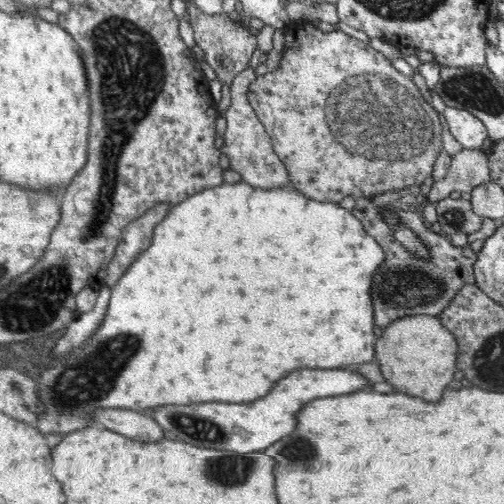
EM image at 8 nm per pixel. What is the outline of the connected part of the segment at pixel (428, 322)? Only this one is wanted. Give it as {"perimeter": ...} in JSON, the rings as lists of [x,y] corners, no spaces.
{"perimeter":[[[414,316],[392,322],[380,340],[374,344],[376,362],[380,364],[382,376],[398,392],[408,396],[420,396],[424,400],[442,400],[444,392],[454,386],[458,374],[458,338],[442,326],[438,318]]]}

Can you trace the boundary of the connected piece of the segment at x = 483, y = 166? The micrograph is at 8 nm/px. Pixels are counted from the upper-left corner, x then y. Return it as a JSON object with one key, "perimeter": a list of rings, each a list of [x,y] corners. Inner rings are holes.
{"perimeter":[[[462,150],[450,162],[450,170],[442,182],[434,182],[424,192],[426,202],[438,204],[446,198],[452,198],[456,192],[472,194],[478,186],[490,184],[492,180],[492,156],[490,152]]]}

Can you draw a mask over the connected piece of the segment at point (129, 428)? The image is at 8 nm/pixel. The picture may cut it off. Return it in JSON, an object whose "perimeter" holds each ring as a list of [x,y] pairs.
{"perimeter":[[[104,412],[98,422],[136,442],[158,444],[168,440],[166,428],[162,428],[154,418],[142,416],[138,412]]]}

